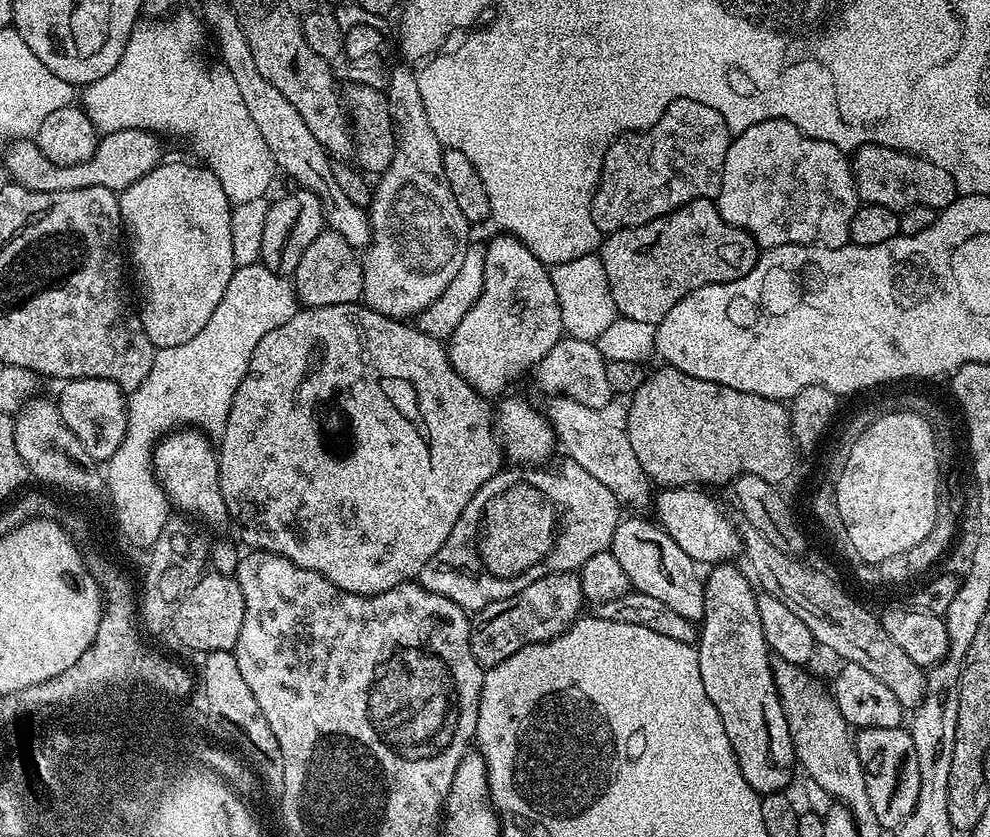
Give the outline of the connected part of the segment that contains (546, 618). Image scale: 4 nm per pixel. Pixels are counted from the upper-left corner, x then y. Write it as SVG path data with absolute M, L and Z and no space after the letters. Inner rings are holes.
M555 572L546 578L538 578L538 582L530 582L526 590L518 590L518 594L510 594L510 598L490 602L490 606L475 612L469 623L471 653L481 668L490 669L526 646L544 644L568 631L583 613L580 611L584 607L586 601L579 575Z

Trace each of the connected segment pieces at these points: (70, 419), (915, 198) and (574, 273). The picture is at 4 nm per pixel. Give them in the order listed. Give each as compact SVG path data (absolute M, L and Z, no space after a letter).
M82 378L81 380L69 380L63 385L58 399L60 417L66 426L74 432L82 442L86 454L90 454L97 462L107 462L112 455L122 446L122 438L126 438L126 426L128 425L128 401L126 394L114 382L106 378Z
M863 144L851 153L852 177L856 193L866 204L903 210L914 206L930 206L934 209L950 206L958 195L954 178L925 156L913 156L911 152L899 152L881 144Z
M599 255L583 256L557 264L550 270L550 274L554 292L558 297L564 332L579 341L595 342L602 331L618 317L610 292L610 282Z

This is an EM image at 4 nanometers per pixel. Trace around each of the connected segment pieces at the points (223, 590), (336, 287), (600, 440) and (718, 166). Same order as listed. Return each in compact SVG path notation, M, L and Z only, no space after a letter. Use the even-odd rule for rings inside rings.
M215 570L209 571L180 600L176 607L176 617L172 620L171 631L188 648L199 654L217 652L218 650L233 651L238 642L238 634L242 634L242 618L244 617L244 599L235 575L224 576Z
M325 230L306 246L302 262L294 273L296 299L304 308L320 308L323 304L354 304L364 294L364 265L361 257L342 238L342 234Z
M556 394L551 397L552 400L546 407L546 415L551 423L553 432L556 433L557 441L562 448L565 448L567 459L573 460L578 466L582 466L582 470L586 470L586 474L590 474L590 478L598 478L598 482L602 482L602 486L606 486L606 490L610 490L620 501L621 505L632 507L632 510L640 510L636 508L644 508L653 503L654 485L648 479L646 470L642 470L642 465L638 463L638 458L634 454L634 446L630 446L630 438L628 430L623 419L615 420L611 416L611 411L603 408L591 408L590 406L582 406L580 402L574 402L568 396Z
M680 98L674 102L670 102L670 106L662 114L662 118L658 118L656 125L646 132L630 132L622 136L616 137L604 155L604 165L600 171L600 184L596 187L596 196L592 200L592 217L594 218L594 226L598 226L598 230L602 234L617 232L623 228L637 228L646 222L650 222L659 216L669 216L675 208L681 208L683 204L688 204L691 200L712 200L720 193L720 183L722 182L722 170L726 162L726 154L728 153L728 145L730 143L730 133L726 122L722 118L722 114L718 110L714 110L710 106L706 106L702 102L694 102L690 98Z

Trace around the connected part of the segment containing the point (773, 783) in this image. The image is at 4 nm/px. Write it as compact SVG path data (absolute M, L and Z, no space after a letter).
M721 562L709 571L712 573L704 580L704 618L698 628L702 686L706 686L706 694L722 718L722 726L726 730L726 738L730 738L742 778L746 778L758 793L783 793L792 780L792 767L795 769L798 764L796 751L790 738L788 719L780 705L780 694L776 690L774 668L771 663L768 665L770 649L764 641L762 622L758 618L758 592L753 581L747 575L744 577L736 566L732 562Z

